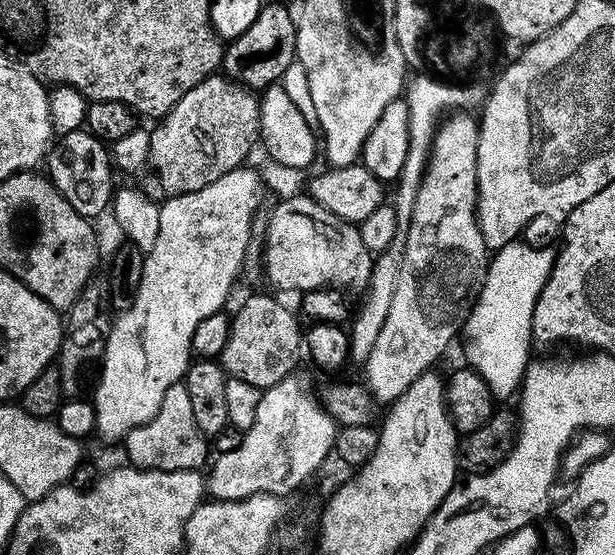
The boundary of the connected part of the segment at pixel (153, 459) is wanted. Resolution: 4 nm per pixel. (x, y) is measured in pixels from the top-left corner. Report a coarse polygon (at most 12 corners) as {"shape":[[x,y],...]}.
{"shape":[[184,382],[123,441],[130,465],[204,469],[211,444]]}

